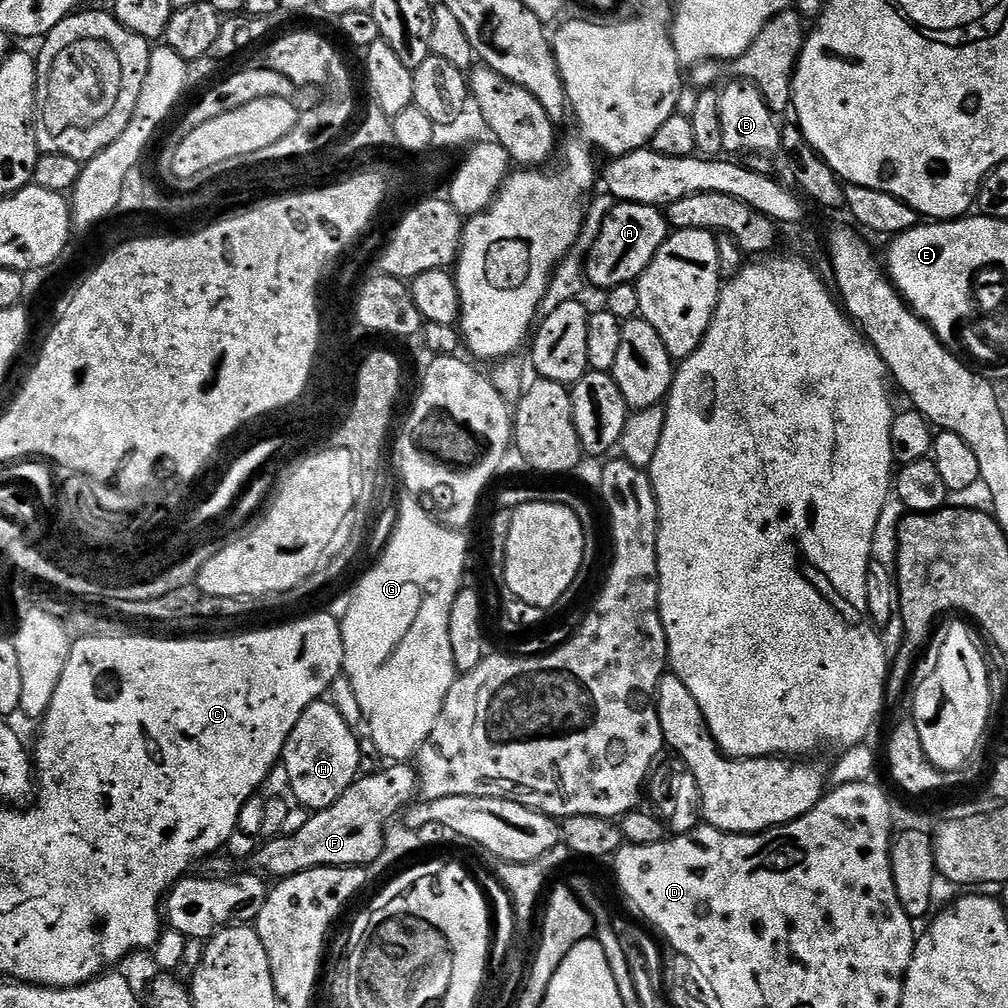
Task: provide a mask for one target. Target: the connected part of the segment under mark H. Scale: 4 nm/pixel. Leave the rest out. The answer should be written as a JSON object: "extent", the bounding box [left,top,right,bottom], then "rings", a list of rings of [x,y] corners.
{"extent":[282,698,360,812],"rings":[[[321,698],[311,704],[298,718],[294,730],[286,738],[282,769],[288,779],[288,788],[292,791],[291,799],[299,807],[321,812],[328,808],[360,776],[360,744],[356,741],[357,733],[342,720],[332,703]]]}

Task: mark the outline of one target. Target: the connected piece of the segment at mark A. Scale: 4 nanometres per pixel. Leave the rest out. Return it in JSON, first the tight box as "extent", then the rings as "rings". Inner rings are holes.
{"extent":[585,202,670,290],"rings":[[[623,202],[617,203],[615,207],[613,212],[611,209],[605,215],[600,233],[585,255],[585,279],[591,287],[593,284],[601,290],[639,280],[646,266],[650,266],[654,254],[658,254],[658,250],[670,235],[665,213],[659,207]]]}

